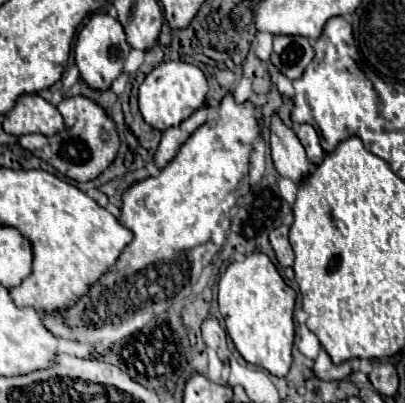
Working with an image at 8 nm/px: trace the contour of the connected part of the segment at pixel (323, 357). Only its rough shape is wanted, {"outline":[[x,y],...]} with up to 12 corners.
{"outline":[[326,351],[314,361],[320,379],[346,379],[360,367],[360,359],[334,365]]}

